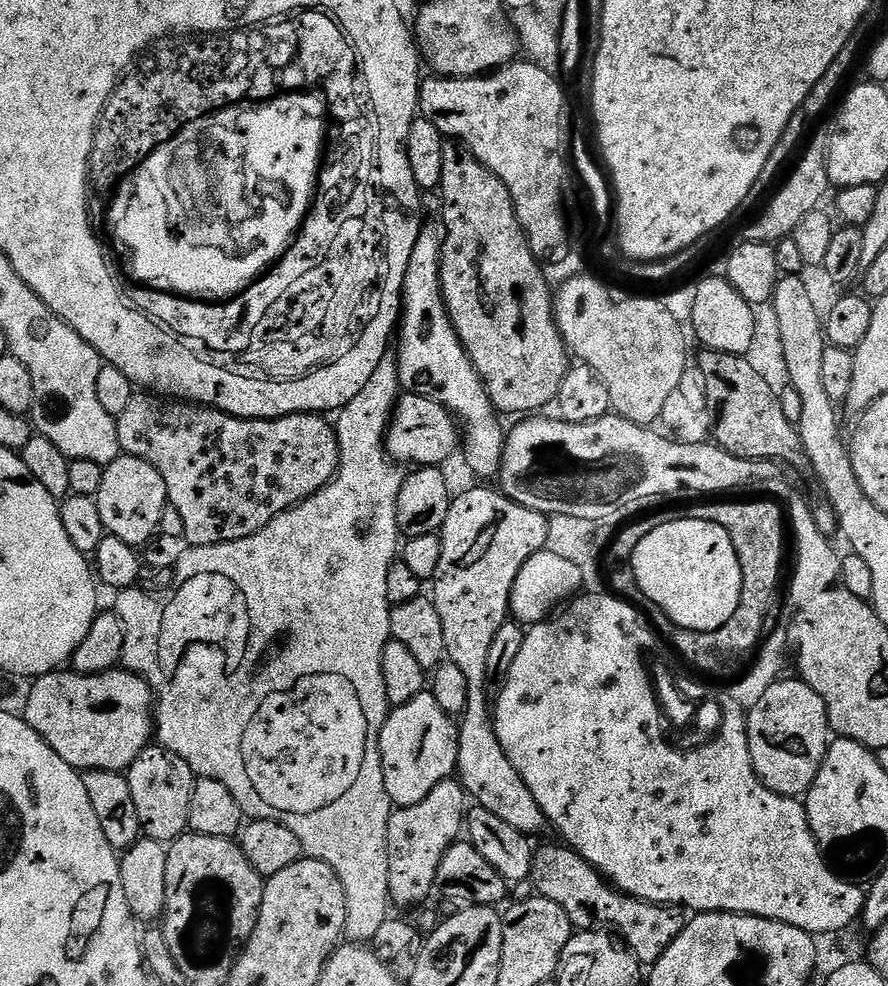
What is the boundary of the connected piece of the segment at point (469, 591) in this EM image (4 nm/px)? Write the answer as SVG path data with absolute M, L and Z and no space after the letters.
M476 486L469 492L457 495L452 505L448 507L446 522L438 535L442 542L442 559L438 562L438 570L431 581L430 599L438 610L438 618L442 618L442 635L446 638L446 656L466 677L468 701L463 716L459 717L458 727L458 762L455 775L458 777L464 791L479 807L490 810L514 826L522 835L537 838L544 831L549 831L550 825L546 814L542 814L542 806L534 802L534 794L522 782L522 774L514 770L514 762L506 758L506 750L502 750L502 742L498 742L498 734L494 723L494 708L490 703L490 689L486 678L486 662L490 658L490 646L494 642L498 630L510 618L512 607L512 591L514 582L534 554L545 551L548 542L549 517L538 510L530 510L492 486Z

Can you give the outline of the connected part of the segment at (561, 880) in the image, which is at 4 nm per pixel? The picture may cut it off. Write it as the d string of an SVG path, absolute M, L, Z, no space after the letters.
M556 844L537 847L533 851L530 884L536 887L533 888L535 895L550 898L550 902L562 906L573 929L611 930L627 945L641 965L656 964L658 958L666 954L666 946L670 946L670 942L682 934L686 923L685 913L676 906L651 904L619 892L600 875L593 864L588 864L571 848Z

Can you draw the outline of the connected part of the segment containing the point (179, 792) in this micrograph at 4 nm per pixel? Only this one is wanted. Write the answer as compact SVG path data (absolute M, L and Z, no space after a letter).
M159 746L144 748L128 767L126 775L134 807L138 809L140 831L147 839L167 846L189 831L190 798L198 777L186 762L182 762L182 758L178 758L178 754Z

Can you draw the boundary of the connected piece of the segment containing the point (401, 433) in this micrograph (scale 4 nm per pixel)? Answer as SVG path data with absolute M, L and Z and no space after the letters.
M404 392L397 400L386 437L388 455L393 460L404 466L422 468L444 466L455 452L457 455L461 444L462 432L456 417L447 412L441 404L425 396L419 396L416 392Z

